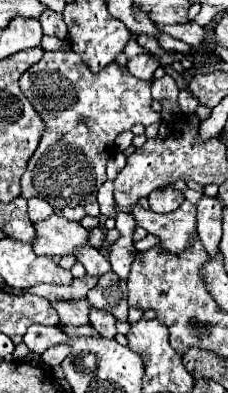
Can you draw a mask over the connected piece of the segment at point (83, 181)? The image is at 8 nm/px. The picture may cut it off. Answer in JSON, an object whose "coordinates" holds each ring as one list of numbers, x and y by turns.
{"coordinates":[[47,51,41,61,31,65,19,79,23,95,31,101,31,105,37,109,37,113,47,123,47,129,41,137,41,143,33,157,29,159,29,165,21,177,21,195,41,197,45,199,53,209,65,209,65,207,77,207,87,205,95,201,95,195,99,187,105,183,105,165,109,157,115,153,115,137,121,131,131,129,135,123,153,125,161,121,161,113,151,109,151,87,149,83,141,83,139,79,131,77,129,73,121,71,117,63,107,65,99,73,91,73,81,57,73,51]]}

